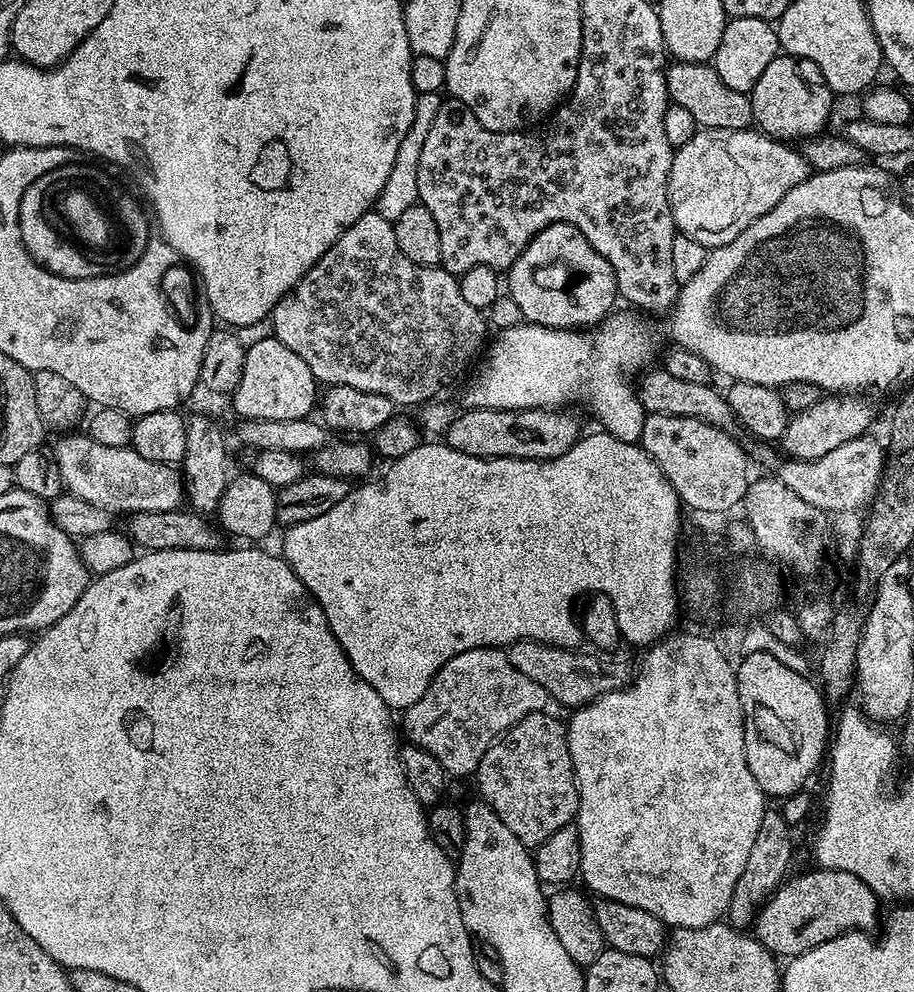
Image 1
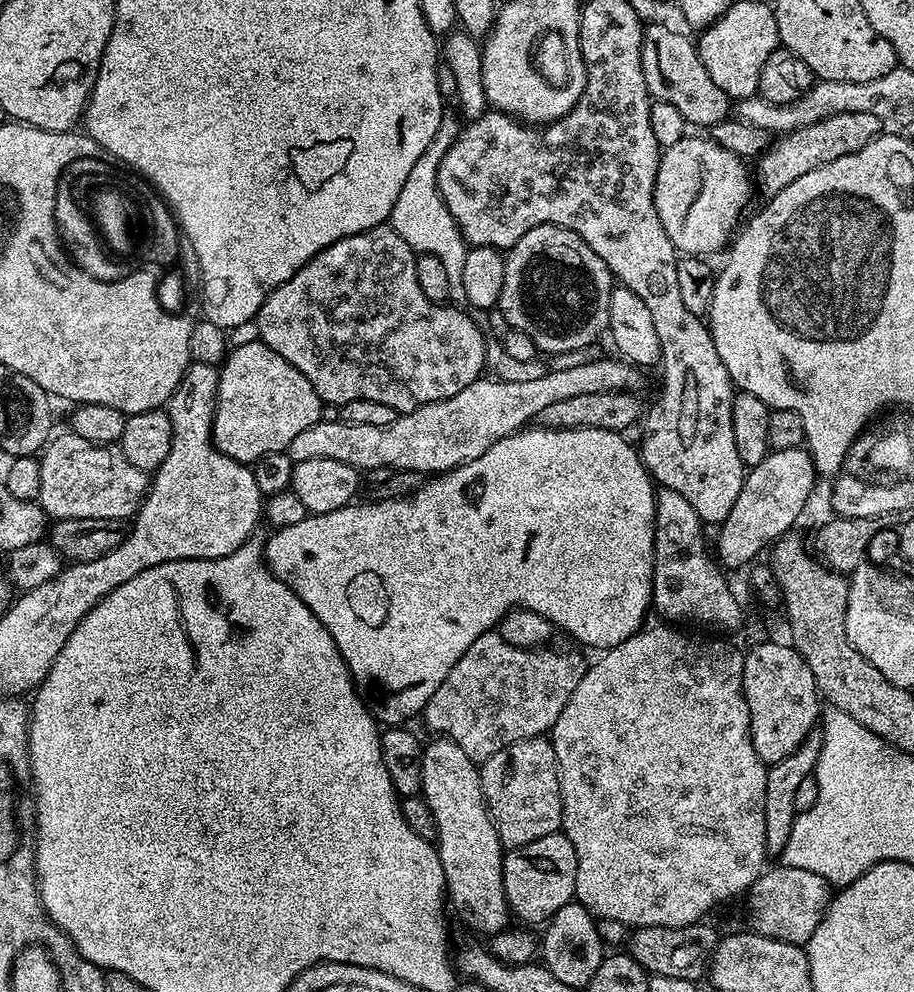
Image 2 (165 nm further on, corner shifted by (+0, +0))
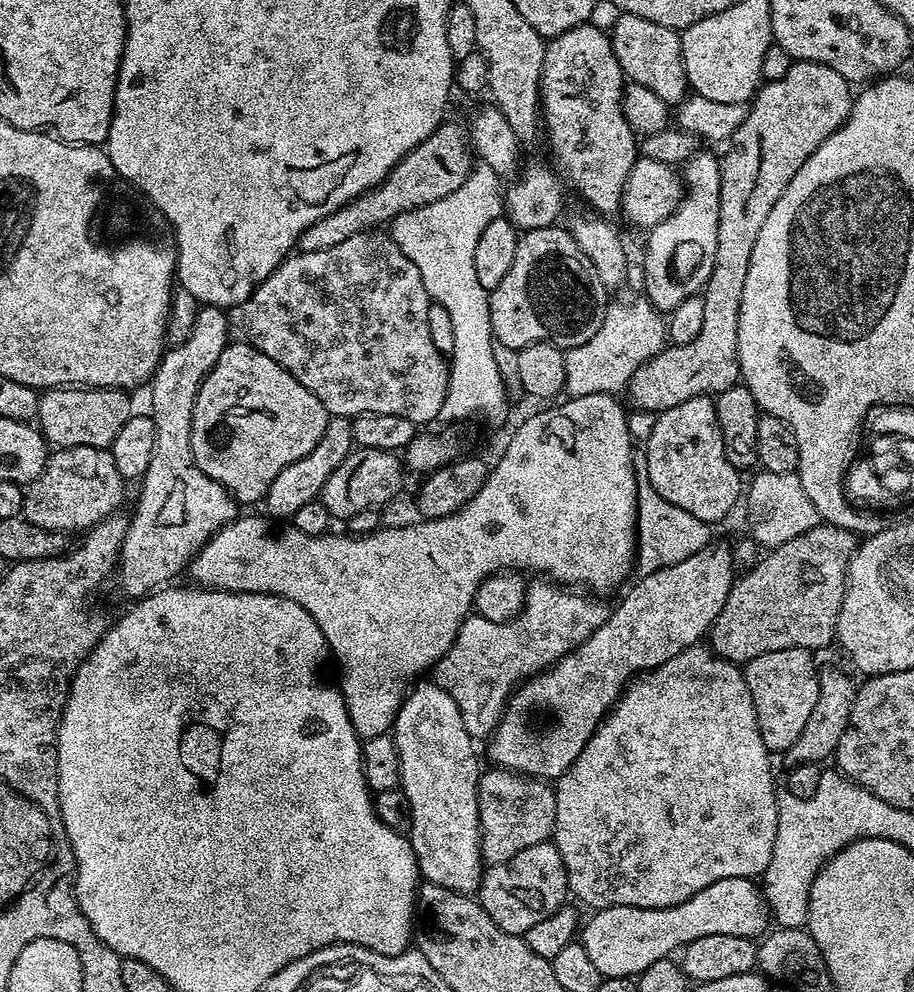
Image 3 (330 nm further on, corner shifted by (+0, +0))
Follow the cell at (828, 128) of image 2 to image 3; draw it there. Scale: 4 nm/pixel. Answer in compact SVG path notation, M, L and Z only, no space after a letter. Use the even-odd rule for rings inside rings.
M798 60L792 63L790 70L786 70L786 74L782 74L782 78L770 80L761 83L757 93L750 101L750 107L746 116L746 122L742 122L742 126L738 126L738 130L727 141L726 148L728 153L722 156L720 166L720 209L718 210L718 254L714 260L714 270L710 274L708 284L704 287L704 313L705 320L702 321L702 330L698 333L698 338L694 338L694 342L686 344L672 344L666 346L662 351L650 358L645 364L633 374L632 380L626 387L626 395L632 399L632 408L642 411L659 414L670 410L674 406L682 406L682 402L686 402L690 398L698 398L699 396L716 397L722 390L730 390L730 386L734 386L740 380L740 359L738 358L738 312L742 306L742 290L746 287L746 270L750 270L750 254L754 251L754 241L758 239L758 233L762 230L762 225L766 223L766 218L770 215L770 209L774 206L774 202L778 202L778 198L782 198L782 190L786 190L786 186L790 186L790 178L794 178L794 174L798 174L798 170L802 170L802 162L806 162L806 158L810 158L810 154L814 154L814 150L818 150L818 146L822 146L822 142L826 142L826 138L830 138L830 134L837 132L841 126L848 120L848 116L852 113L852 101L854 99L853 85L846 78L842 78L842 74L838 74L838 70L830 70L830 66L822 66L818 62L810 62L809 60Z

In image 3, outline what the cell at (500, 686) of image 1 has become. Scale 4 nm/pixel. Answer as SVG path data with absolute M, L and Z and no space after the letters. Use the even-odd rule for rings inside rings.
M536 578L528 584L528 593L524 596L524 608L512 620L506 622L490 622L490 618L482 618L475 614L469 614L462 622L450 650L437 662L435 668L431 669L431 679L444 688L458 702L458 710L462 714L462 722L466 730L474 738L491 737L492 732L498 726L500 716L504 713L504 705L508 703L509 696L521 682L537 676L539 672L558 663L566 654L570 654L598 626L602 626L608 620L609 605L604 605L603 599L592 594L585 594L580 590L557 584L547 578Z

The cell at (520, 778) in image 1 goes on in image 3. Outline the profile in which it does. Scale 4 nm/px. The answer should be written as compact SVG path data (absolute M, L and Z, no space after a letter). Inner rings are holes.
M489 767L478 786L480 854L485 865L501 864L530 846L545 843L554 830L556 793L551 783L534 776L523 776L508 768Z

